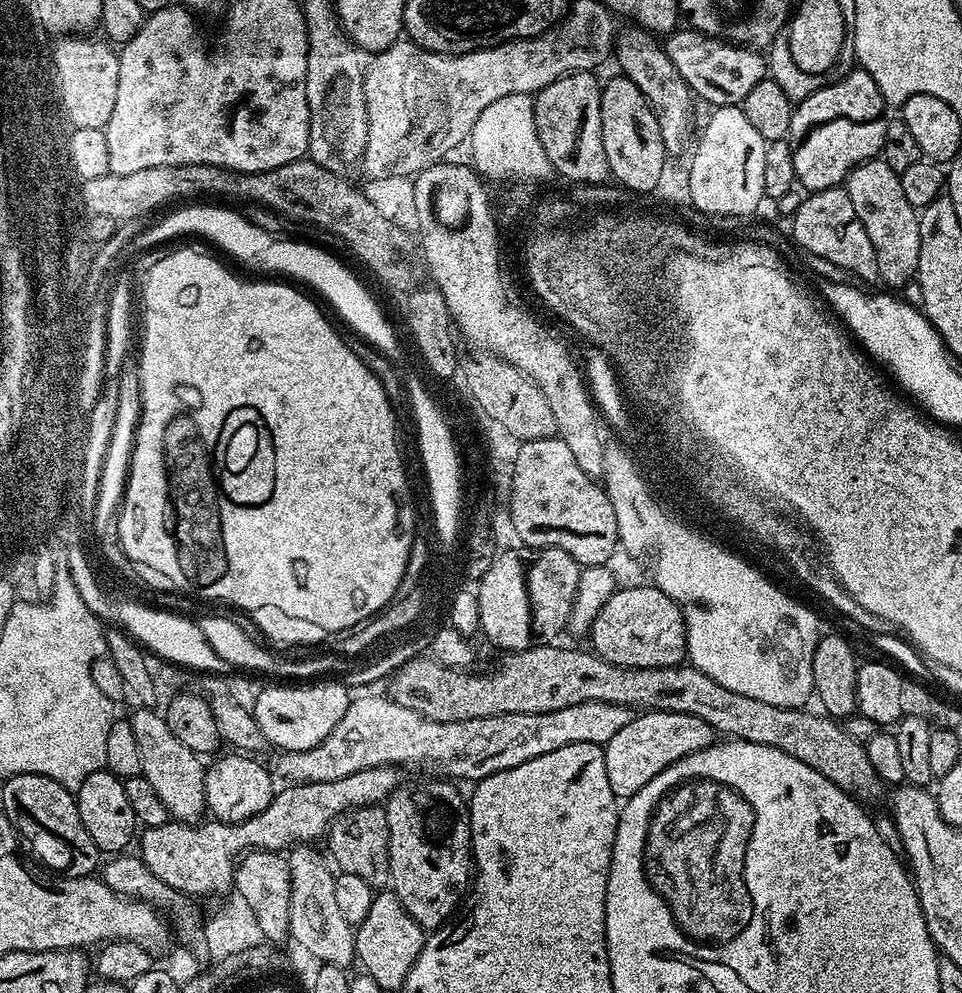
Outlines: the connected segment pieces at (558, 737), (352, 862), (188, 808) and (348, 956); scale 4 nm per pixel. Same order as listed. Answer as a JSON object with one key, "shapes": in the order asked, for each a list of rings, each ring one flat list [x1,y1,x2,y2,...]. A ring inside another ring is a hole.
{"shapes":[[[360,696,349,703,346,714,342,714,342,722,334,726,334,730,322,743,310,750,301,752,277,751,274,772,288,784,313,784,314,782,334,782,347,775,358,774,360,770,377,768,378,766,405,766,404,764,425,764,428,768,437,768,439,775,453,781,484,780,490,774,498,774,502,770,510,770,514,766,522,766,522,762,530,762,530,758,538,758,542,754,550,754,550,750,562,750,562,746,570,746,578,742,606,745,626,722,633,718,633,709,610,702,582,702,578,706,566,706,566,710,554,710,546,714,498,714,490,718,470,718,466,722,434,722,398,701,384,696]],[[372,804,369,808,351,808,333,822,326,833,331,859,344,874,362,878,373,890,384,890,390,884,390,826,386,822,386,807]],[[141,706,136,710,136,713,131,713,130,719,134,738,138,738,138,754,142,754,140,775,146,778,146,782,150,782,150,786,154,786,154,794,158,794,158,798,162,798,162,806,166,806,168,815,173,821,181,824,196,824,205,815,208,806,204,793,205,761,200,761,203,759,197,753,192,752,190,746,182,746,182,742,178,742,178,738,174,738,170,726,164,721,164,717,159,711]],[[312,844,295,845,287,853,287,858,292,882,288,935,295,933,305,948,311,949,316,956,324,957,330,966,351,969,351,964,357,963,356,933,354,925,342,916,341,909,337,905,336,876,329,861,327,859,324,861,320,857,319,850]]]}

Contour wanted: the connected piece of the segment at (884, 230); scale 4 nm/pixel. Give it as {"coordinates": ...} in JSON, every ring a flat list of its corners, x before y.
{"coordinates":[[882,158,868,160,849,174,846,187,858,218,862,218,862,226,866,226,870,246,874,246,874,254,878,258,879,283,889,284,892,287,889,289,900,290,896,288,902,287,907,280,911,281,915,277,920,249,918,209,906,202,900,173,894,171]]}

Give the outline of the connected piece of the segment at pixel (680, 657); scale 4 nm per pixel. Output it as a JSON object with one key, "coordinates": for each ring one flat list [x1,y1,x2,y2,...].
{"coordinates":[[648,582,637,588,617,587,602,610,598,610,591,636,591,651,619,668,675,668,683,665,688,655,682,610]]}

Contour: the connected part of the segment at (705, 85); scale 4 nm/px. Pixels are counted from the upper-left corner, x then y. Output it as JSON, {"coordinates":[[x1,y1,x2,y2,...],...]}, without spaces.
{"coordinates":[[688,26,671,33,663,41,663,46,668,51,670,62,678,66,678,74,682,74,688,87,711,106,740,106,750,90,769,75,768,61,757,49,720,40,717,36,705,36]]}

